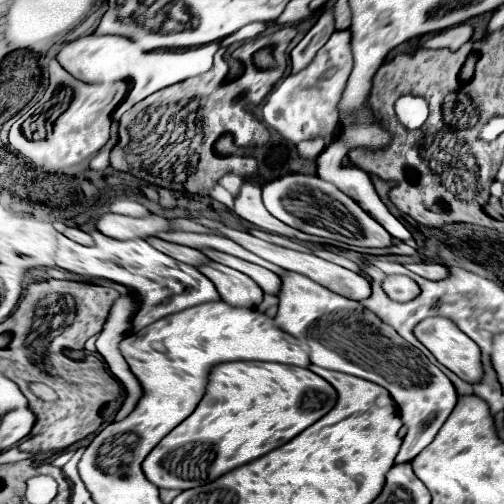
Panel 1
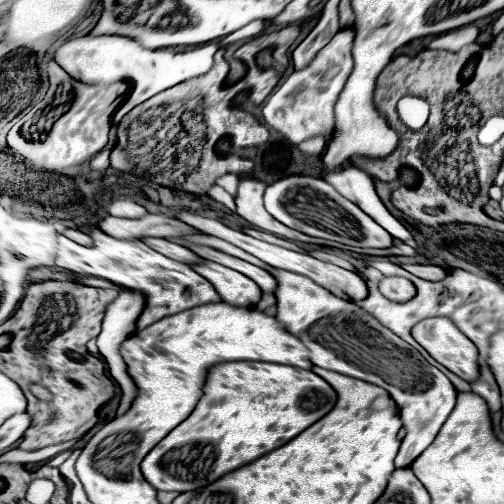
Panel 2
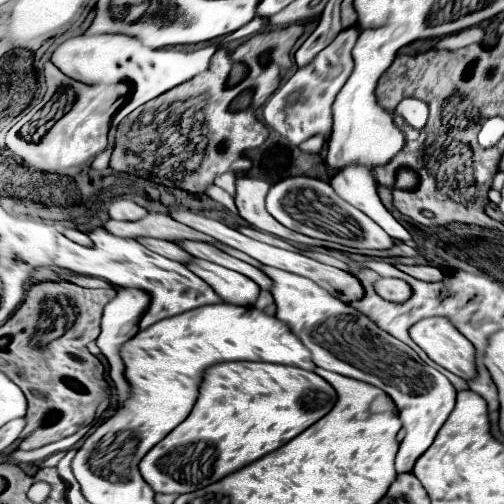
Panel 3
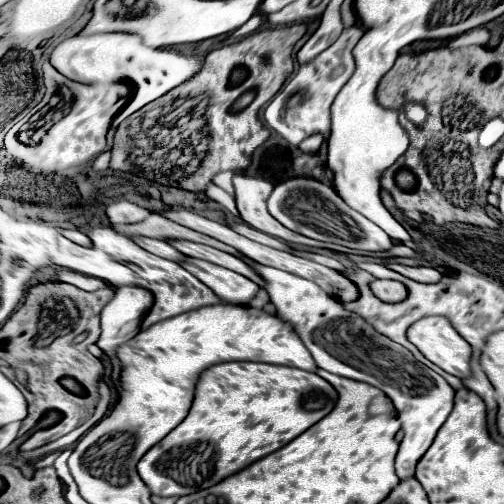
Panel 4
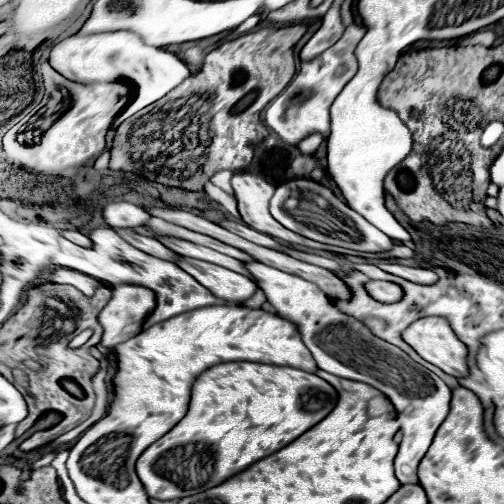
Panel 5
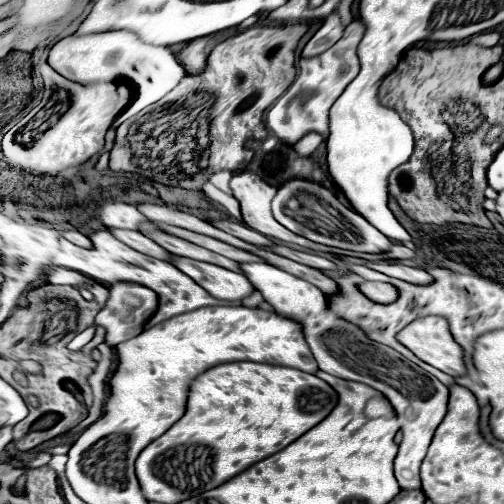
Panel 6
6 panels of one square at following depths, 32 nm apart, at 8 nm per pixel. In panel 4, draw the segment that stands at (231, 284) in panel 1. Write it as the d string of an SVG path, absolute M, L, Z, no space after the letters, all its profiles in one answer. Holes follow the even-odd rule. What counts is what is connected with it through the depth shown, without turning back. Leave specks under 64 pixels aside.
M188 258L182 262L182 266L188 272L192 272L198 280L202 280L208 288L212 288L214 294L220 296L224 302L246 306L248 300L252 300L256 296L256 292L260 290L260 286L256 286L246 276L232 272L228 268L216 266L216 264L206 262L206 260Z

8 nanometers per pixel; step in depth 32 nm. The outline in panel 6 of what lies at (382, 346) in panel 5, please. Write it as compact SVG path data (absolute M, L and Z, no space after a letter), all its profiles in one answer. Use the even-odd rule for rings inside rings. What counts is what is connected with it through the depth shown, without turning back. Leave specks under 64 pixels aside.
M262 262L242 264L242 270L248 276L248 280L256 286L256 290L262 292L264 300L276 310L276 314L286 316L302 326L304 340L308 342L308 348L312 350L320 370L338 378L368 384L390 400L398 414L404 434L398 456L394 460L396 480L400 488L420 488L420 464L428 452L438 424L446 416L448 386L444 386L436 376L422 378L422 374L418 374L416 364L412 370L412 362L400 352L396 352L390 346L376 344L366 336L366 332L360 326L334 314L328 308L326 296L314 284Z

